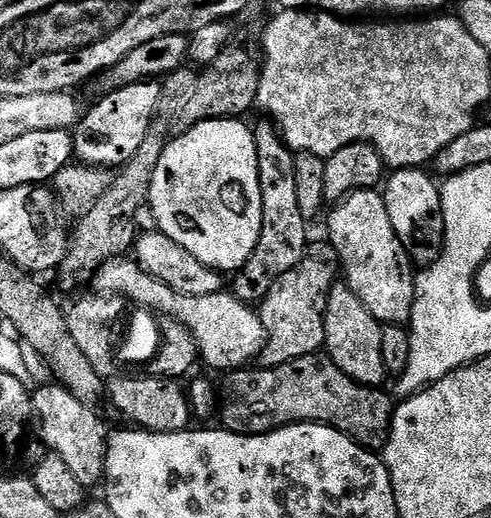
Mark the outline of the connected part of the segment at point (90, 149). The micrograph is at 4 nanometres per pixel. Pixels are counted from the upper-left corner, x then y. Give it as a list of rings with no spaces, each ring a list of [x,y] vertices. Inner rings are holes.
[[[146,79],[122,89],[106,92],[105,98],[98,105],[93,105],[90,109],[88,106],[87,112],[72,130],[76,160],[90,167],[126,165],[131,155],[139,151],[143,135],[147,135],[149,125],[157,113],[160,94],[160,84]]]

